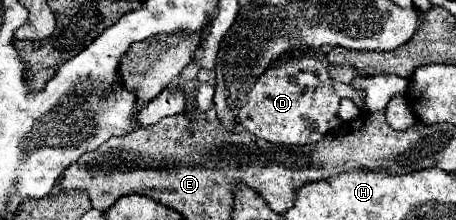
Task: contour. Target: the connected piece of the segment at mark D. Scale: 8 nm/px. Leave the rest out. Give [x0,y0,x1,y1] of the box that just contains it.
[236,55,340,145]

